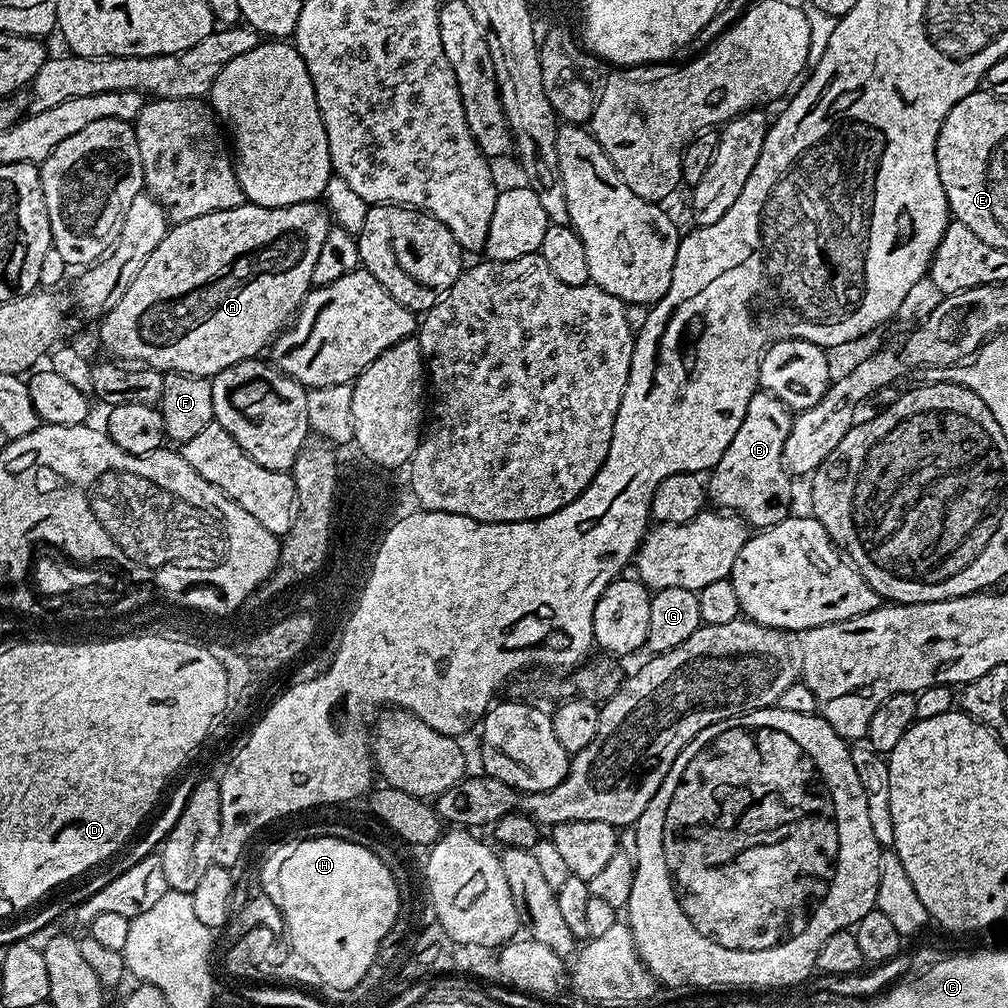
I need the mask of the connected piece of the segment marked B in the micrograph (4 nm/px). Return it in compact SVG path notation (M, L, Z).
M757 390L752 395L738 434L734 434L730 446L726 446L726 454L722 454L706 480L707 499L711 503L713 500L717 509L739 516L756 530L774 527L790 516L793 481L784 467L784 447L793 419L790 409L770 393Z

